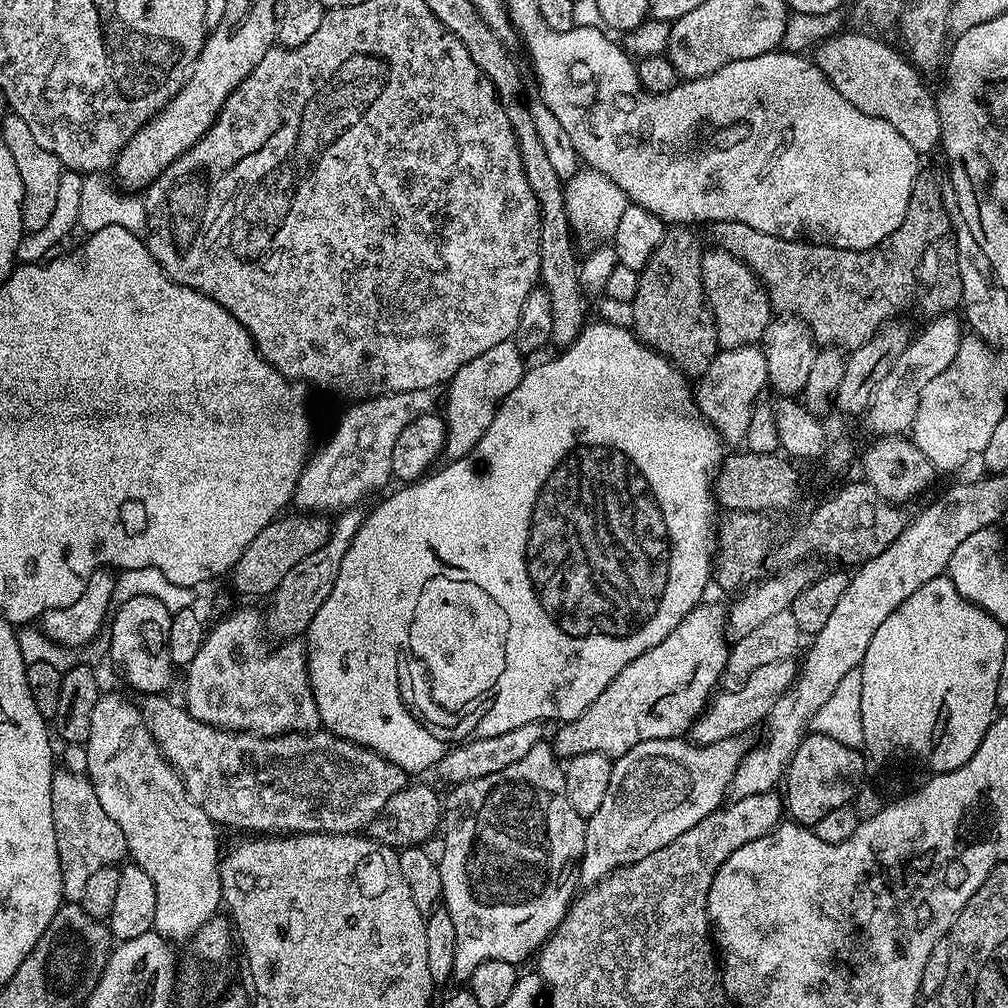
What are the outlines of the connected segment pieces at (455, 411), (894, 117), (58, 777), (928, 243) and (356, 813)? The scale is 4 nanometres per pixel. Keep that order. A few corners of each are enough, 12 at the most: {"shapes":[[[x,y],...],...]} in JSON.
{"shapes":[[[490,346],[447,381],[449,457],[468,455],[526,371]],[[858,32],[814,63],[862,114],[937,151],[936,96],[903,51]],[[53,771],[64,899],[128,856],[87,775]],[[941,181],[866,250],[711,225],[780,314],[851,350],[961,307]],[[148,694],[189,798],[248,834],[356,834],[409,773],[327,730],[258,736]]]}

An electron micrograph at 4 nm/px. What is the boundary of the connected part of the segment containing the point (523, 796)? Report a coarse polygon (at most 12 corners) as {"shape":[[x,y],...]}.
{"shape":[[551,743],[442,800],[454,976],[517,966],[577,895]]}

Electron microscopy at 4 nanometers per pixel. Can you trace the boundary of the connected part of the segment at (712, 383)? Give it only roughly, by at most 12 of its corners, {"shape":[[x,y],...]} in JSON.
{"shape":[[763,347],[717,351],[694,399],[739,445],[768,371]]}

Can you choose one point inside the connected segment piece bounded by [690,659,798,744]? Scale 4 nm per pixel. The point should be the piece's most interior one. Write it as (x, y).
(728, 713)

